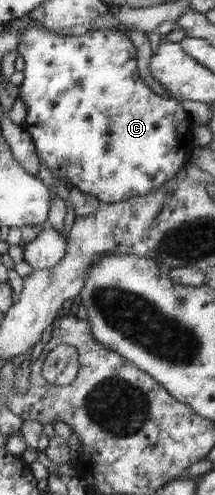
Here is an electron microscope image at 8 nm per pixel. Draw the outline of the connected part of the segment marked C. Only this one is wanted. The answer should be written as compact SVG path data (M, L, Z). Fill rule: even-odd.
M30 25L21 29L16 52L24 60L24 80L19 85L19 99L26 105L27 117L22 125L23 129L30 135L36 154L44 167L52 172L54 179L72 184L74 188L97 197L101 202L122 202L138 195L160 189L164 183L176 179L176 173L189 163L194 152L194 141L190 135L190 117L183 105L176 99L167 98L166 95L156 95L138 75L136 67L136 47L128 39L128 35L116 29L96 30L94 32L78 31L74 36L59 35L50 31L42 25Z

